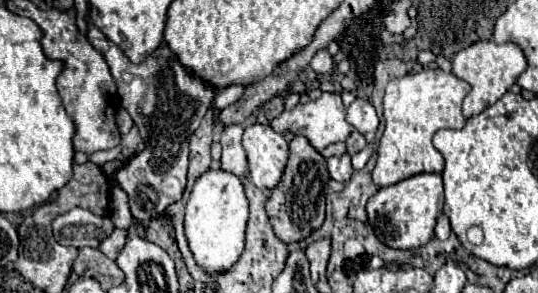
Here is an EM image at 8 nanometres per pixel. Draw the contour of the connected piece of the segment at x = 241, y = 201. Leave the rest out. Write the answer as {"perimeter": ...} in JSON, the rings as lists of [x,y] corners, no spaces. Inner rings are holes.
{"perimeter":[[[221,167],[207,169],[193,185],[191,197],[185,209],[185,237],[195,255],[195,261],[205,271],[225,271],[235,263],[245,245],[245,225],[247,225],[247,197],[241,179]]]}

